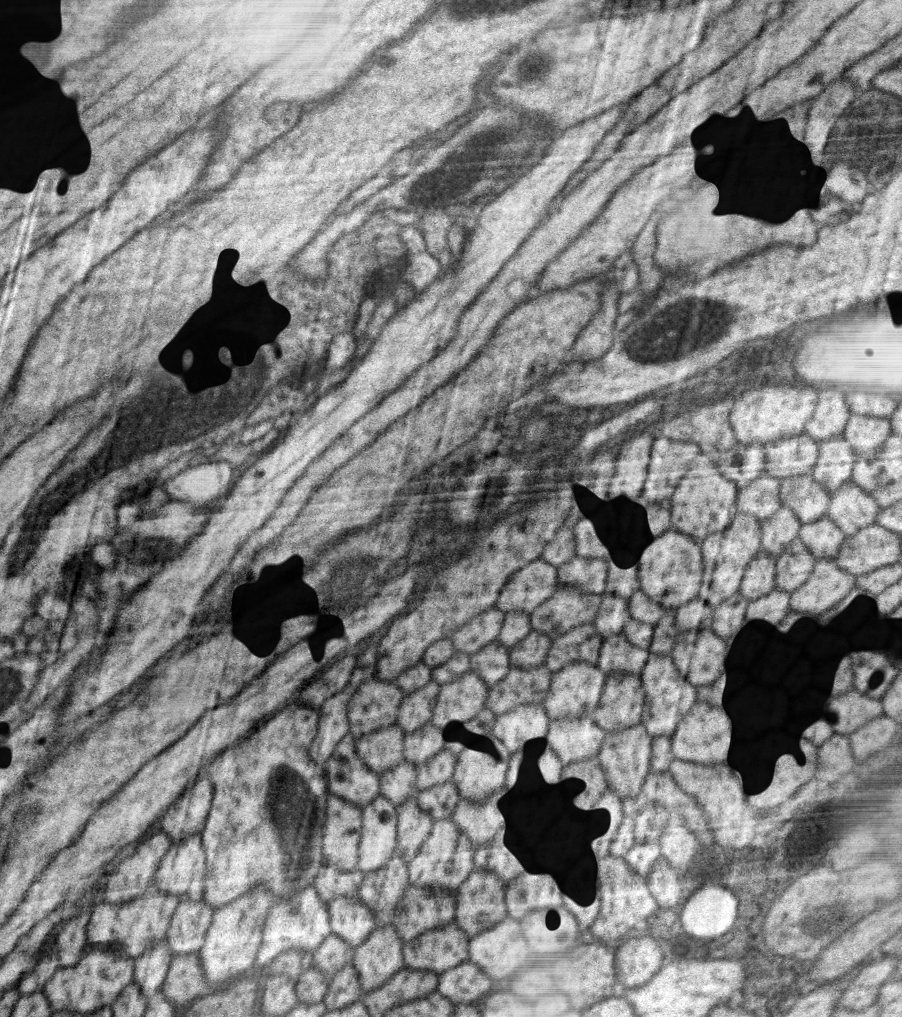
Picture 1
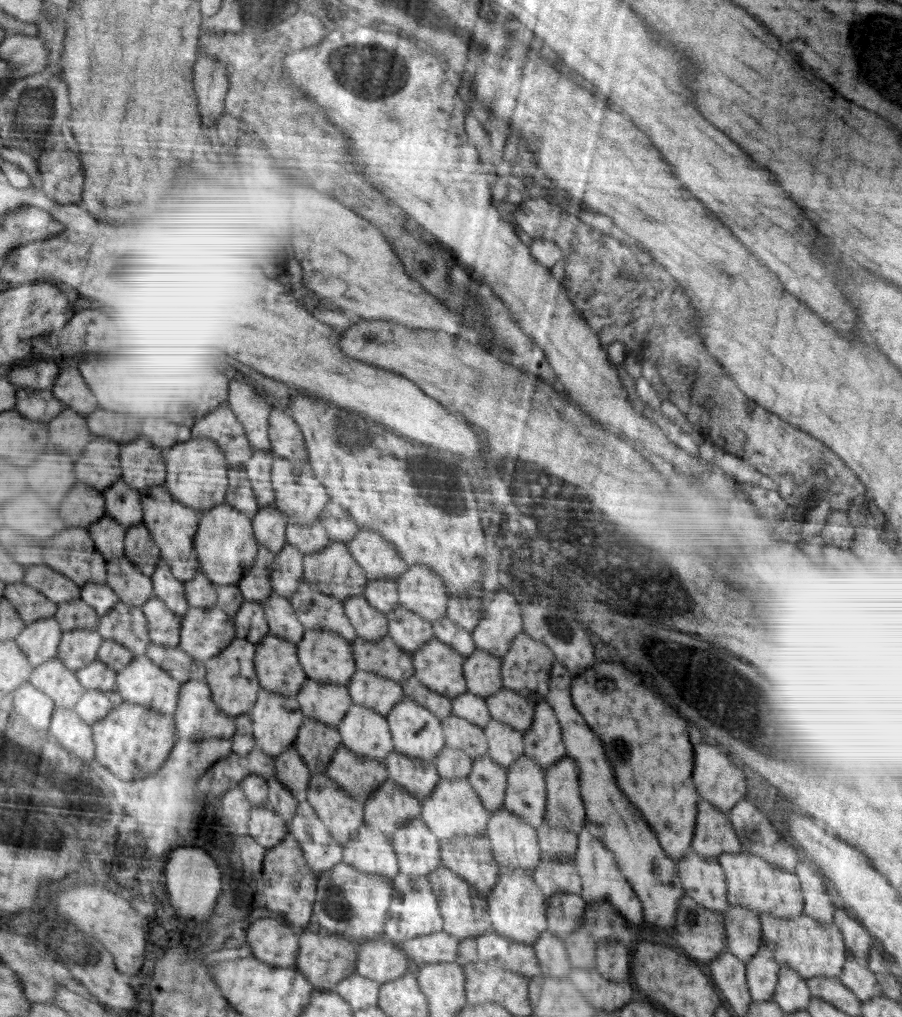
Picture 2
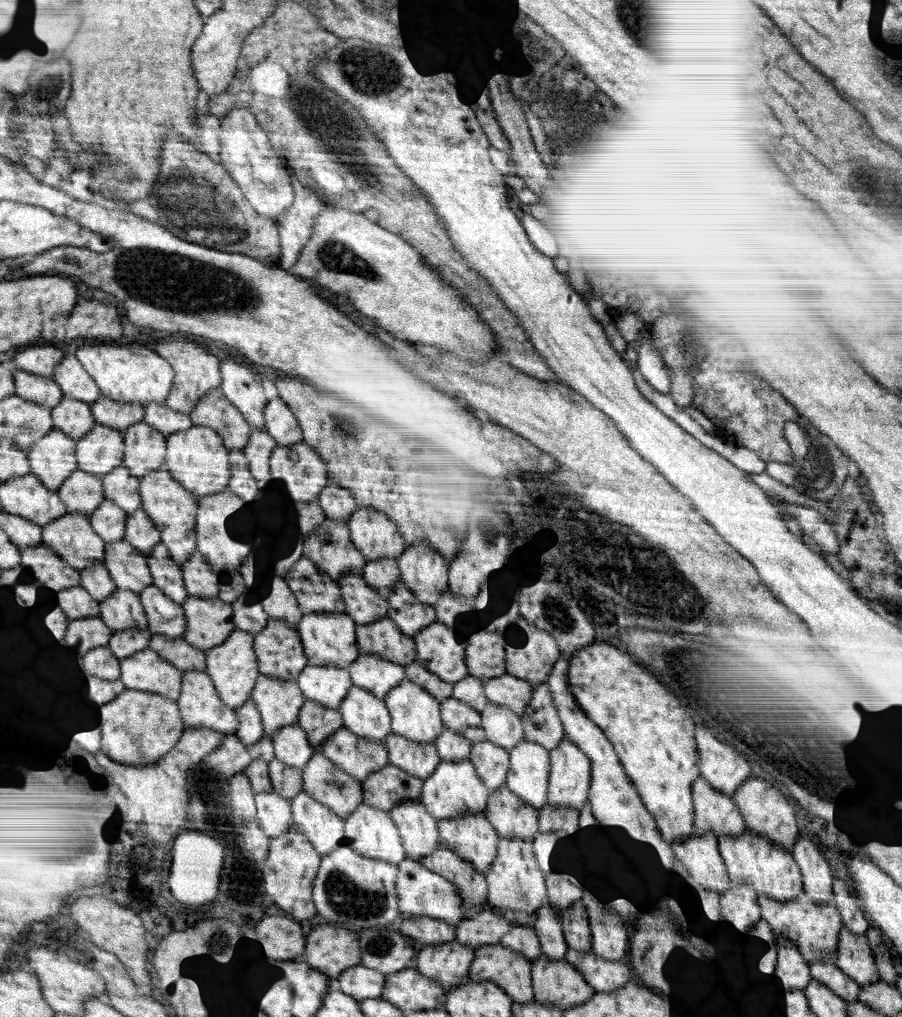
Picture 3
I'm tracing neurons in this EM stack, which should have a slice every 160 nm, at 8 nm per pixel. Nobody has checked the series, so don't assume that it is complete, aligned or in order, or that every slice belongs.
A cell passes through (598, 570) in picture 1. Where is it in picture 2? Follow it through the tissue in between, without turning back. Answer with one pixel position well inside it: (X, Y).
(312, 538)

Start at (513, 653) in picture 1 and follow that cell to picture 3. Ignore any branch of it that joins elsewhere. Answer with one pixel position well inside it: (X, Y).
(366, 606)

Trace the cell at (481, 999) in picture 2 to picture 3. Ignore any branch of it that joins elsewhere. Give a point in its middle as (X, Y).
(497, 964)

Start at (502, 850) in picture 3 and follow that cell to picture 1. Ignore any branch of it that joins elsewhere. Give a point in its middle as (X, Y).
(379, 957)

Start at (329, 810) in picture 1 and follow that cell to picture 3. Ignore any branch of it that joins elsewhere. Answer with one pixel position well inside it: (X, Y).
(570, 781)

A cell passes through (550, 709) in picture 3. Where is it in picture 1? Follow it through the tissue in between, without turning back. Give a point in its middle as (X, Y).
(348, 779)

